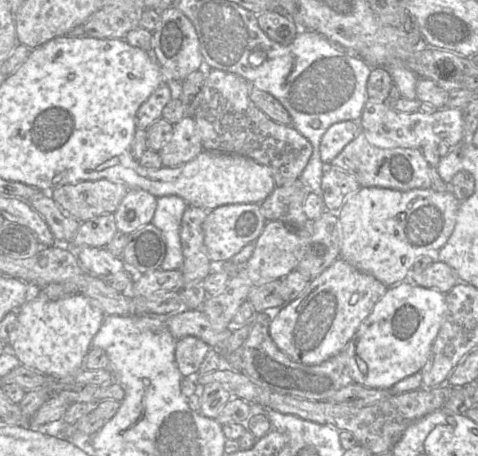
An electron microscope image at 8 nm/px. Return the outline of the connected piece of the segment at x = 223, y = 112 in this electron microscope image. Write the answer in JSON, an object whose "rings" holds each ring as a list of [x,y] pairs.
{"rings":[[[212,69],[208,72],[194,120],[204,150],[238,154],[270,168],[275,186],[300,178],[312,154],[312,145],[292,125],[270,119],[249,98],[249,84],[242,76]]]}

